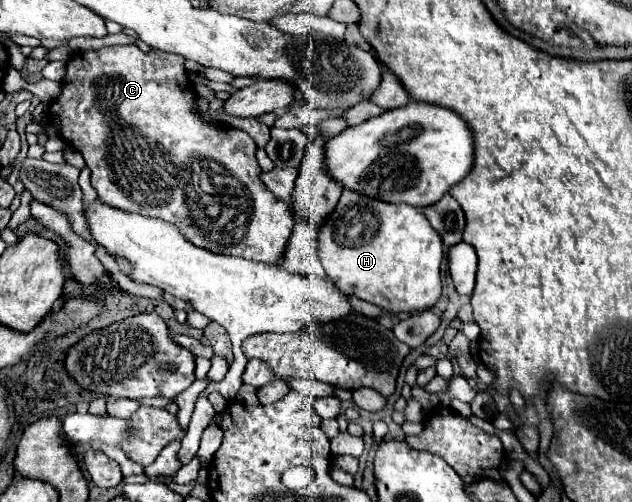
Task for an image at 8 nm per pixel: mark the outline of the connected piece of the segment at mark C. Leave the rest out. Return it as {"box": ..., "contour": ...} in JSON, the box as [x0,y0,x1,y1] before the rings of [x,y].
{"box":[50,45,294,265],"contour":[[[114,45],[114,47],[102,47],[98,51],[78,53],[76,57],[72,57],[66,63],[66,75],[62,79],[62,93],[50,103],[50,113],[52,113],[50,119],[54,125],[60,127],[62,137],[66,137],[66,141],[82,153],[86,165],[92,171],[92,187],[96,189],[98,197],[104,199],[104,203],[118,207],[122,211],[130,211],[130,213],[156,217],[156,219],[174,223],[190,243],[194,243],[196,247],[208,249],[212,253],[234,255],[234,257],[244,257],[244,259],[252,259],[252,261],[264,261],[270,265],[282,263],[282,253],[284,253],[284,247],[292,233],[294,217],[288,211],[288,203],[284,203],[282,199],[276,199],[276,195],[272,195],[272,191],[268,191],[264,187],[264,183],[260,181],[260,167],[256,161],[256,143],[252,141],[250,135],[246,135],[240,129],[218,129],[218,127],[204,123],[192,111],[194,99],[196,99],[196,93],[192,93],[192,89],[190,89],[190,81],[186,77],[186,69],[184,69],[184,59],[180,59],[180,55],[164,55],[162,51],[142,53],[136,45]]]}

